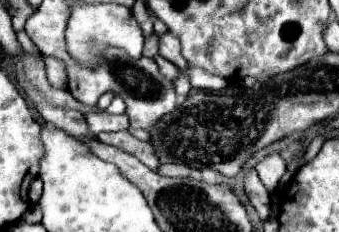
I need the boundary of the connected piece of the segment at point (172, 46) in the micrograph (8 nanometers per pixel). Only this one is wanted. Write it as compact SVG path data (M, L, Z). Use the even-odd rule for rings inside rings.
M171 32L159 34L159 54L171 60L179 70L187 68L187 60L181 56L181 44L179 44L179 38L175 38L175 34Z

